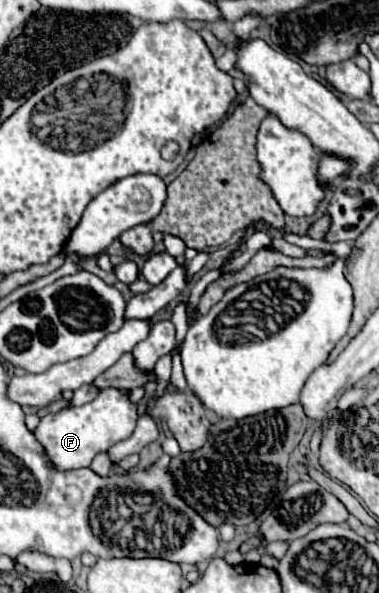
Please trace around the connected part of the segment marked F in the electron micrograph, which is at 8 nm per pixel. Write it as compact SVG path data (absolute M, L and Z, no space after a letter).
M106 388L100 390L96 400L84 406L64 408L44 416L34 434L42 442L42 446L48 448L48 458L58 470L72 470L80 466L90 466L96 452L108 450L118 440L126 440L134 432L136 420L136 406L128 400L128 394L116 388Z

